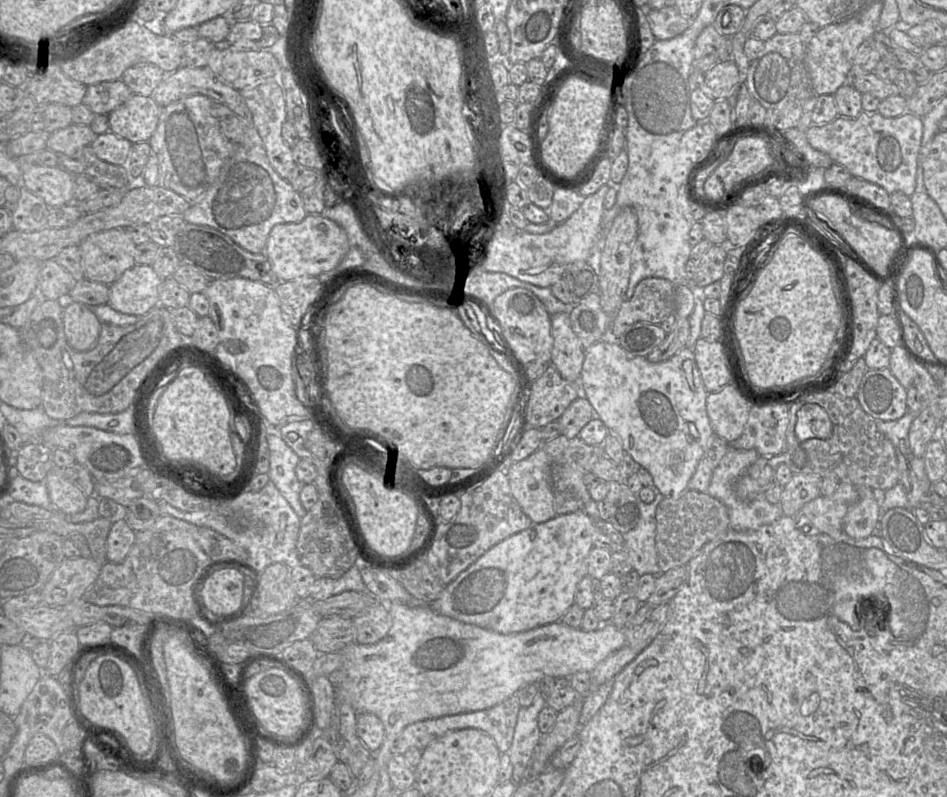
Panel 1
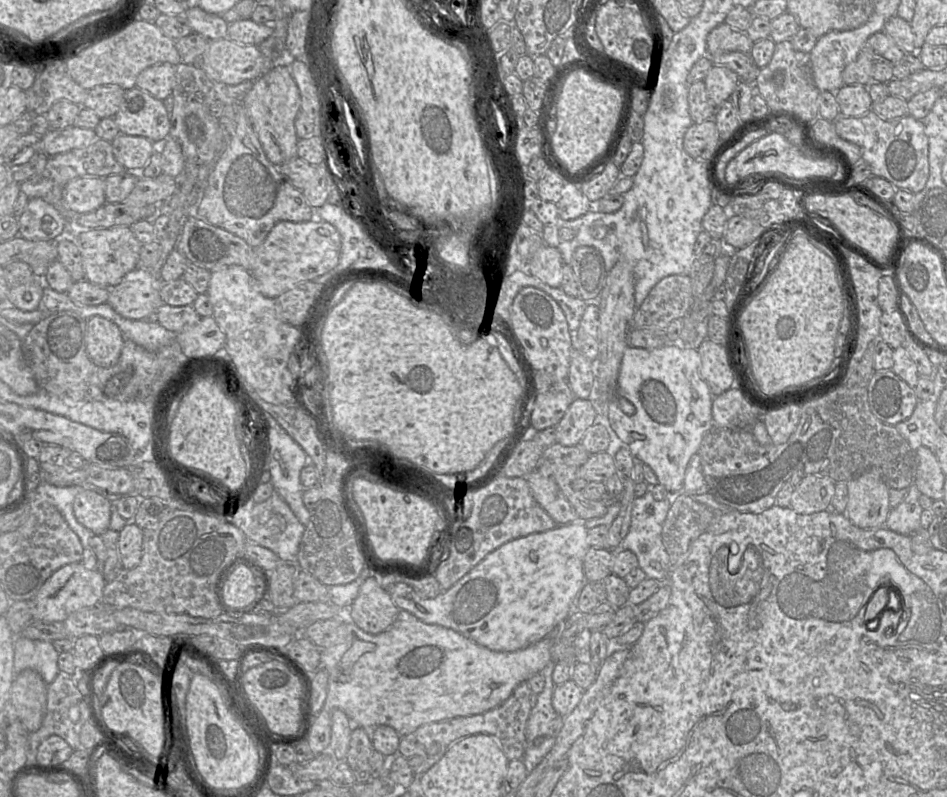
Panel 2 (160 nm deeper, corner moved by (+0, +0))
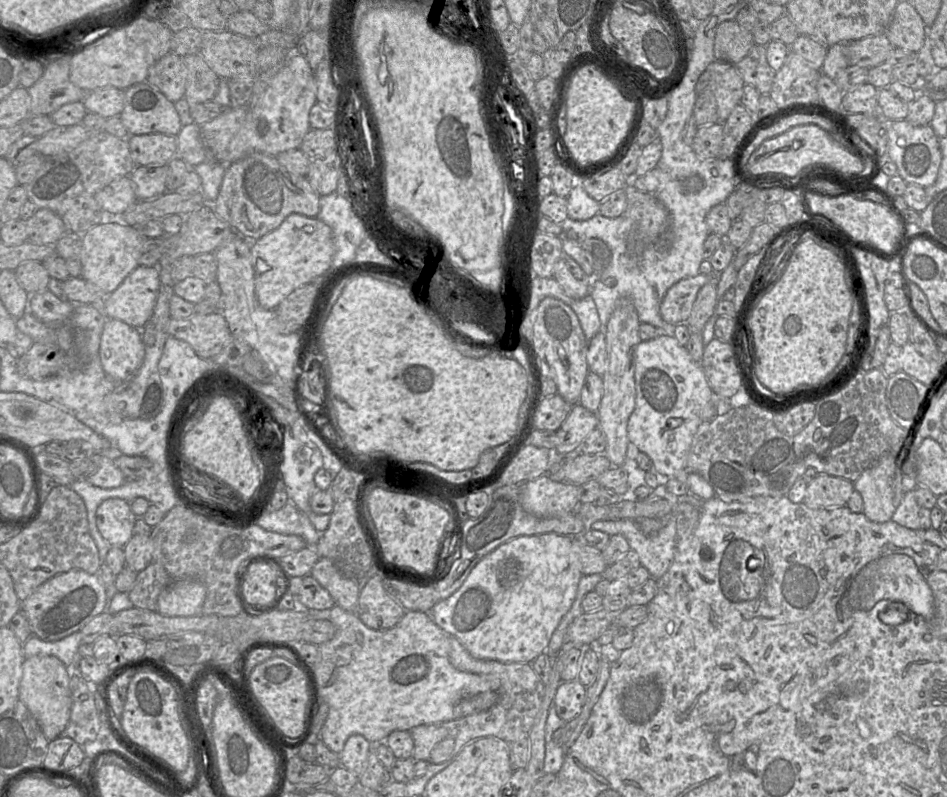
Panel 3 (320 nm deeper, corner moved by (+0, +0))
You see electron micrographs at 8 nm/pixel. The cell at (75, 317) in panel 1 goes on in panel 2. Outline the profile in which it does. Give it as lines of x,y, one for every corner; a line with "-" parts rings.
92,316
85,323
85,348
91,361
100,367
115,365
125,342
119,327
102,316

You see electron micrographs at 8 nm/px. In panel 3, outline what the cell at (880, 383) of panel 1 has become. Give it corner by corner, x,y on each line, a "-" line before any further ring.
903,371
890,376
886,407
894,421
903,428
914,429
926,411
930,390

